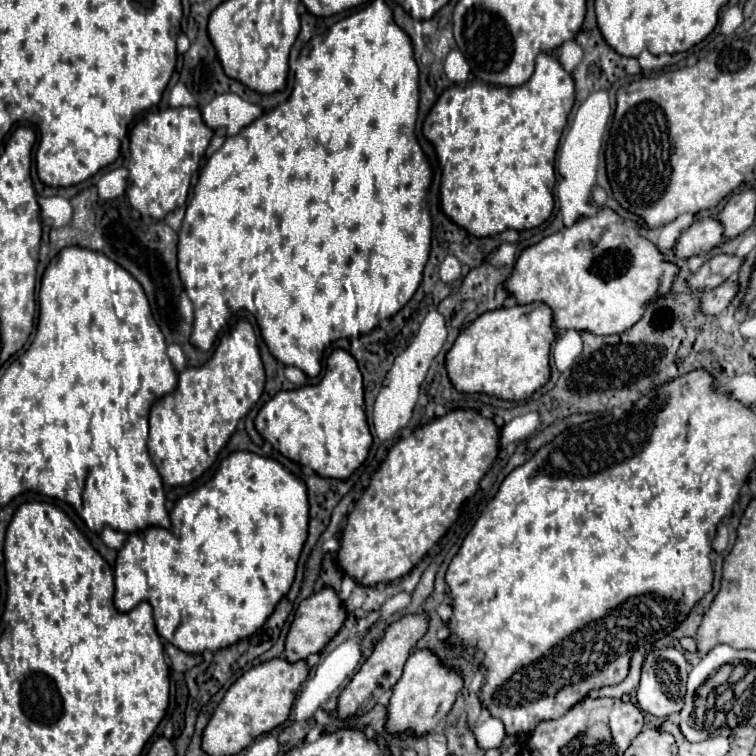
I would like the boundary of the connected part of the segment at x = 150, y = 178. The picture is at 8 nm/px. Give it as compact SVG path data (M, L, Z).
M168 108L148 112L130 132L128 162L128 202L142 216L164 220L172 210L184 206L188 198L190 178L198 170L200 160L214 132L202 122L198 108Z

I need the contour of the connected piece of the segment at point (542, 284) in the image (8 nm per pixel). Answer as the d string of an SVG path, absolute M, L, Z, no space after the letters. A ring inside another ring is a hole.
M598 208L594 216L580 218L570 228L564 228L552 236L546 236L538 244L526 248L508 280L508 292L516 296L518 304L544 302L554 312L554 326L560 330L588 330L592 334L608 336L622 334L632 328L646 312L646 306L670 294L672 284L680 268L674 262L664 260L664 254L640 234L640 228L632 220L620 218L612 208Z

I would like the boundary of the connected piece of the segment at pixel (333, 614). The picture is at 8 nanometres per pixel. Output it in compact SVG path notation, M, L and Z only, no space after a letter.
M322 588L320 592L302 600L290 624L290 632L286 636L286 660L298 662L298 660L306 660L310 654L320 652L342 630L346 616L348 614L346 614L344 602L340 600L334 588Z

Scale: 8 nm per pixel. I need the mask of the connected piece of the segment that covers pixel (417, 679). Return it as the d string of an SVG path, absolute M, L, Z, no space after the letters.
M416 650L406 666L404 674L394 686L394 694L388 702L388 730L390 732L404 732L404 730L414 730L414 734L430 734L438 720L446 716L456 702L458 692L464 686L464 678L450 666L446 666L432 650Z

